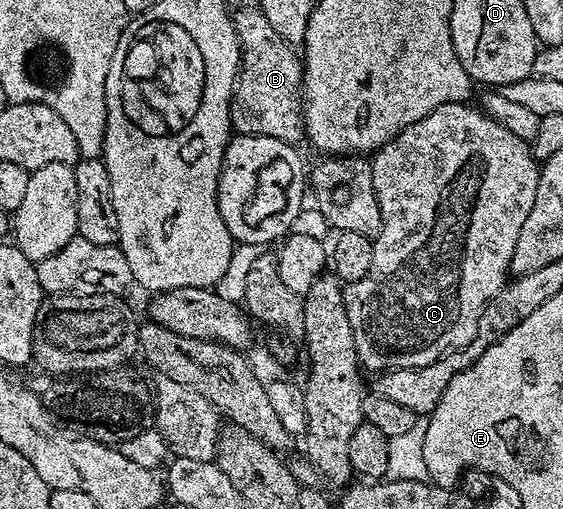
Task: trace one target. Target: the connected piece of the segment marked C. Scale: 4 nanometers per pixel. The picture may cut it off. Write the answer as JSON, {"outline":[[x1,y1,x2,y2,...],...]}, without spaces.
{"outline":[[465,102,444,104,435,109,430,116,423,117,415,127,397,133,395,139,386,143,372,157,374,160,371,160,375,198,381,211,381,230,373,240,371,276,377,278,377,284,381,284,381,288,377,288,377,296,373,295,373,300,367,300,369,312,365,312,365,316,373,316,373,320,389,320,389,364,418,364,421,370,429,370,436,360,441,360,478,339,480,318,485,308,490,307,492,300,507,283,509,268,514,267,513,255,519,242,519,234,523,230,523,222,527,222,535,206,535,194,541,181,541,168,530,141,516,137,499,121,492,120,483,111,476,107,468,108,469,106]]}

